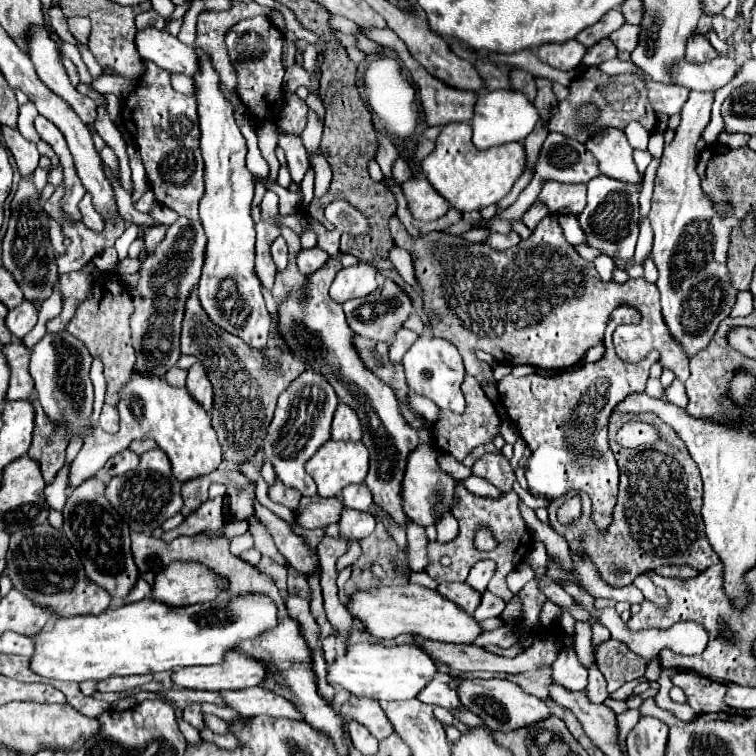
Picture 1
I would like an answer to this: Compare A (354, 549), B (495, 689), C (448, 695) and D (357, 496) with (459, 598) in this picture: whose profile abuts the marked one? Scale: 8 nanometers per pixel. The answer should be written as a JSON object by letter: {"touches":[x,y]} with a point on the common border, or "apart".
{"A":"apart","B":"apart","C":"apart","D":"apart"}

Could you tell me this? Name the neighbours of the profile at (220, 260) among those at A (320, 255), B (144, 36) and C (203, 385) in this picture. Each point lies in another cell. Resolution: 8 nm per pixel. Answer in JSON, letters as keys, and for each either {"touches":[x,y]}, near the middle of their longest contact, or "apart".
{"A":"apart","B":{"touches":[197,61]},"C":"apart"}

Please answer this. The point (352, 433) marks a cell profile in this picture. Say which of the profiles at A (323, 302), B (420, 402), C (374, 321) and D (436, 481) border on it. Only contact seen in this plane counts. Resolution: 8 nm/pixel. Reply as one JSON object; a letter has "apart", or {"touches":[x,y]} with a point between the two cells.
{"A":{"touches":[356,415]},"B":"apart","C":"apart","D":"apart"}

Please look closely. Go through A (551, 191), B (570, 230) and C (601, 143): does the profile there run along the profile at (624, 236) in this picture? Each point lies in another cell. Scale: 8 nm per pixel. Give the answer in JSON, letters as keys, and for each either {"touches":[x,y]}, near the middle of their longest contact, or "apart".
{"A":{"touches":[585,200]},"B":{"touches":[581,228]},"C":{"touches":[619,179]}}

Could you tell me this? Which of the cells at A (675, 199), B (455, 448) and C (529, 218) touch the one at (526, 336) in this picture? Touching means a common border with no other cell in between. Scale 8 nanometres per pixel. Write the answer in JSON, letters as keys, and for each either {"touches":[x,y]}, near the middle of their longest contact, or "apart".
{"A":{"touches":[666,322]},"B":{"touches":[475,378]},"C":{"touches":[539,221]}}

